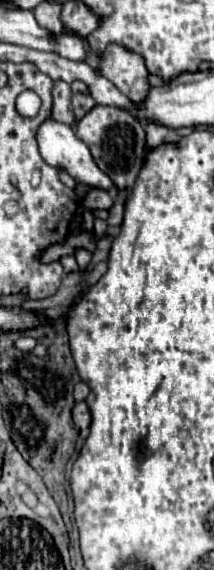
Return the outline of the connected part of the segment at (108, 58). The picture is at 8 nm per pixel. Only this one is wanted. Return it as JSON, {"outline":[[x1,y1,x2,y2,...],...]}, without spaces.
{"outline":[[108,45,100,57,98,69,132,101,142,101,150,89,146,81,148,71,142,57,120,45]]}

